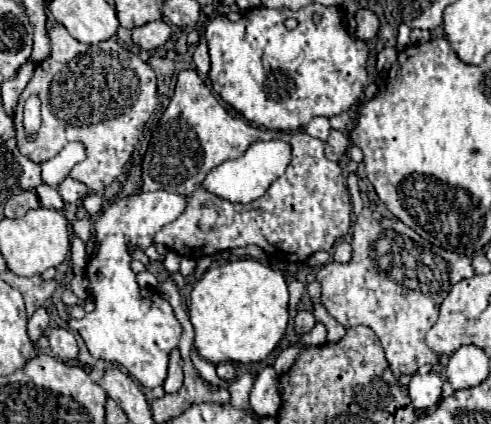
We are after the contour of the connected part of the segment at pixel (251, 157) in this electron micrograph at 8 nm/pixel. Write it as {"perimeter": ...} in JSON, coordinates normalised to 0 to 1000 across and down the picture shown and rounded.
{"perimeter":[[[521,333],[509,342],[509,351],[497,361],[497,370],[460,380],[432,399],[424,417],[415,422],[415,441],[436,455],[456,465],[460,474],[473,479],[505,479],[517,474],[521,465],[534,465],[542,446],[554,436],[558,422],[566,422],[578,399],[587,394],[591,380],[591,342],[578,333]]]}

